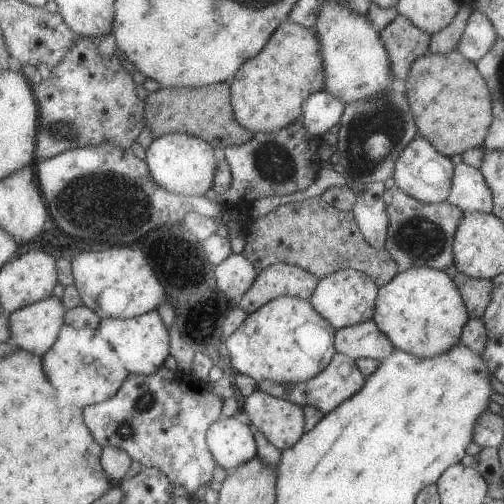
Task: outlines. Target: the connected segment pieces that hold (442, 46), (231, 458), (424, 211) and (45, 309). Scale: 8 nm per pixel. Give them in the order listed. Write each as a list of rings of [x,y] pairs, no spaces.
[[[460,4],[459,12],[446,28],[431,35],[429,51],[431,53],[446,54],[446,52],[456,51],[458,42],[462,38],[466,24],[473,10],[466,4]]]
[[[233,417],[214,422],[206,432],[206,441],[215,464],[227,472],[257,456],[257,444],[250,426]]]
[[[397,186],[385,190],[383,198],[389,217],[386,249],[400,271],[413,267],[444,271],[454,263],[453,241],[463,216],[463,211],[458,206],[447,201],[426,204],[402,192]]]
[[[48,296],[10,313],[12,342],[17,348],[42,357],[58,339],[66,312],[60,298]]]

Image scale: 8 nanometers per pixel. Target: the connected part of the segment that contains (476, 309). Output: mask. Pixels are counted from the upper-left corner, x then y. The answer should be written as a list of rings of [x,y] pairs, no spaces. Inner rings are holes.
[[[460,272],[455,275],[453,282],[461,293],[469,318],[483,318],[484,310],[492,297],[492,282],[471,278]]]

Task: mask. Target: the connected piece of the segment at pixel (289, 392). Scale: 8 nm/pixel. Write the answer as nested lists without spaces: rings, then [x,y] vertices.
[[[336,353],[332,361],[326,368],[311,380],[297,384],[280,384],[273,381],[258,381],[258,389],[264,393],[272,394],[277,398],[288,400],[289,402],[306,407],[318,408],[322,413],[329,414],[335,410],[342,402],[357,394],[364,386],[366,377],[358,370],[356,362],[348,356]]]

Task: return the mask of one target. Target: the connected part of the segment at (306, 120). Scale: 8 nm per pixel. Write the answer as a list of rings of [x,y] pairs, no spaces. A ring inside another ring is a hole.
[[[326,89],[312,93],[302,105],[300,120],[310,135],[322,135],[340,122],[345,104]]]

